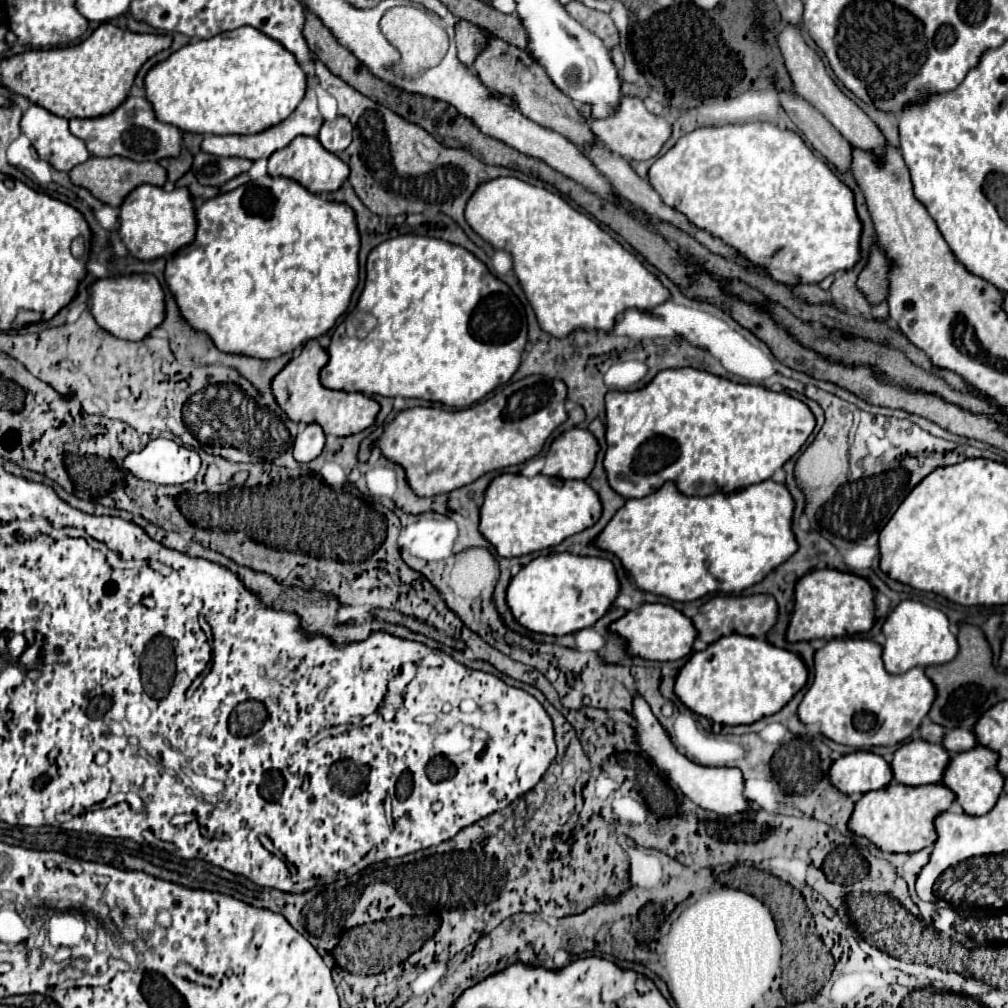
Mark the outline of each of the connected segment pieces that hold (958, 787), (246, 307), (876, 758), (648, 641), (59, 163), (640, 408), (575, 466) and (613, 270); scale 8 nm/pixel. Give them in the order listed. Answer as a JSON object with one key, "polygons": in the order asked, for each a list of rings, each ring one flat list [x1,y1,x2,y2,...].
{"polygons":[[[983,745,951,757,943,777,943,785,947,785,957,795,957,801,963,805,965,813,985,815,995,807,1005,783,1005,777,997,771,997,761,999,761,999,755,995,755,995,751]],[[265,175,257,181,249,181,241,187,237,187,235,191,207,199,197,209,197,221,199,221,199,229,197,229,195,241,191,245,179,249,167,261,165,281,171,289,171,293,175,295,183,317,191,323,191,327,211,335,215,347,219,347,221,351,249,355,249,357,257,357,257,359,275,359,275,357,295,351,309,339,317,339,317,337,325,335,337,323,337,319,347,311,347,307,351,303,351,295,359,283,359,247,361,247,359,231,355,227,355,213,351,211,351,207,347,207,347,203,335,203,335,201,321,199,319,195,307,191,303,185,299,185,293,179]],[[869,751,849,753,831,765,831,783,847,795,851,795,851,791,863,795,875,789,883,789,891,781,891,765,881,755]],[[645,603,637,609,631,609,625,617,613,623,613,633,619,633,621,637,627,639,629,653,643,657,643,659,653,659,653,661,677,661,683,659,685,655,691,653,693,641,697,639,697,631,693,621,677,611,671,605,661,605,661,603]],[[29,105,29,109,23,111,21,117,21,133,29,137,31,145,35,147,37,155,47,161,49,165,53,165,59,171,71,171,75,165,83,163,89,159,89,151,85,147,85,143,69,133,69,125,65,119,57,119,57,115,49,113,47,109,39,107,39,105]],[[683,367,683,369,665,369,665,371,659,371,655,375,655,379,639,389,639,391,609,391,607,397,605,397,605,407,607,407,607,453,605,453,605,459,603,459,603,465,605,465,605,471,607,471,607,479,609,479,609,485,619,493,623,495,625,499,633,499,633,497,647,497,651,495,653,491,657,491,663,483,667,481,673,481,677,483,677,487,685,493,685,495,711,495,711,493,733,493,737,489,743,489,743,487,749,487,749,485,755,485,755,483,761,483,765,479,769,479,779,467,783,467,807,441,807,437,813,433,815,429,815,415,811,413,811,409,787,395,787,393,775,393,775,391,767,391,765,387,761,385,739,385,739,383,733,383,729,379,723,379,723,377,717,377,713,373,707,373,707,371,697,371,693,367]],[[571,429,557,437,547,453,543,475,561,479,587,479,595,467,599,443,587,429]],[[515,177,487,181,479,185,475,195,469,199,465,217,473,231,489,241,495,249,503,249,513,255,515,275,535,309,539,325,553,337,563,339,577,329,613,333,617,315,629,307,653,309,671,299,669,289,663,287,663,283,633,253,619,245,593,219,579,213,557,193,551,193,543,187,529,185]]]}

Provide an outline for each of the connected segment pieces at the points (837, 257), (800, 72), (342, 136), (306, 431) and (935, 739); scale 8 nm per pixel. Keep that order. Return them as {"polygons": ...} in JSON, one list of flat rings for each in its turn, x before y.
{"polygons":[[[753,121,753,123,737,123,737,125,723,125,723,127,701,127,695,129,687,135,683,135,675,147,671,147,663,157,659,157,653,167,649,169,649,183,651,187,661,195,663,203,669,207,675,207,677,211,685,213,691,223,695,223,699,229,709,231,715,237,721,237,727,245,735,247,741,255,751,259,753,263,759,263,761,267,767,267,769,275,779,281,779,283,819,283,827,275,837,273,837,271,847,271,853,269,853,265,859,261,859,245,861,245,861,219,855,211,855,195,853,191,835,175,833,169,827,167,827,163,817,157,805,143,803,139,789,131,789,129,779,129,777,125,765,123,765,121]],[[785,25,781,29,781,33,777,35,777,43,779,43,779,49,783,53,783,59,785,59,785,67,789,71,789,77,793,81,793,89,797,95,801,95,803,99,807,99,819,113,823,113,831,125,855,147,859,149,867,149,867,151,873,151,873,153,881,153,883,151,883,145,885,145,885,137,883,133,879,131,879,127,869,119,869,115,865,115,839,87,837,83,829,77,821,57,805,43,805,39,801,37,799,33,799,27,797,25]],[[337,117,333,121,325,121,319,129,319,135,317,139,321,141,321,145,331,151,331,153,341,153,343,149,349,147,351,143,351,123,347,117]],[[311,423,311,425,301,427,293,445,293,455,299,463,309,463,321,455,323,445,325,445,323,429,317,423]],[[925,717,925,719,923,719,923,723,921,723,921,727,919,727,919,733,921,733,921,737,923,737,925,741,941,745,941,741,943,741,943,735,947,733,947,729,945,729,943,725,937,725,937,723,929,721,929,719]]]}

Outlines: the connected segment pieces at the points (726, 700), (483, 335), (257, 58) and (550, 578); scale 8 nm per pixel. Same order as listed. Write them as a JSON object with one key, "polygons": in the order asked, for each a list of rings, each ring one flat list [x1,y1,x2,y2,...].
{"polygons":[[[727,635,693,657,681,669,675,693,697,715,723,725,749,725,783,709,797,691,807,685,803,659,763,639]],[[399,235,395,239,383,241,379,247,375,247,369,257,367,257,367,279,365,279,365,289,361,293,361,299,357,303,359,311,367,311,377,319,375,329,369,331,365,339,353,339,345,333,345,327,337,327,331,345,329,345,329,363,321,371,321,383,327,389,339,389,339,391,359,391,365,395,385,395,385,397,417,397,417,399,427,399,427,401,439,401,449,407,469,407,483,399,487,393,491,393,495,387,507,383,513,373,519,369,525,343,527,343,527,319,525,319,525,309,521,301,515,297,511,287,499,279,499,291,497,291,497,277,487,269,485,263,481,263,471,251,467,251,461,245,447,243,443,239,435,237,423,237,423,235]],[[245,25,175,51,147,73,145,89,157,117,181,131,249,135,281,123,295,111,305,97,307,75,279,41]],[[549,553,525,565,509,583,507,605,525,629,545,635,571,635,593,627,611,611,619,595,617,569,603,557,581,557,573,553]]]}

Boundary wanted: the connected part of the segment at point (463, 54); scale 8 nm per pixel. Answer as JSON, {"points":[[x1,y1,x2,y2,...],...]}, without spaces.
{"points":[[457,21,455,23,455,43,457,43,457,57,459,61,467,67,467,69,473,69,473,63,475,59,479,57,479,53,489,45,491,41,491,35,473,25,471,21]]}

